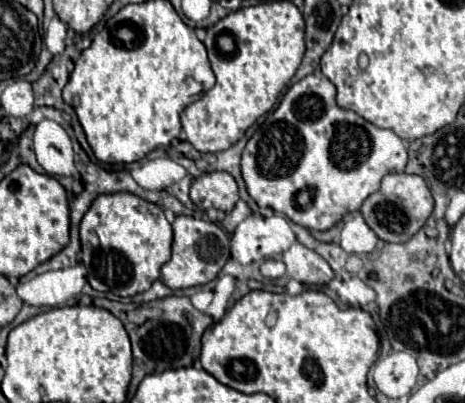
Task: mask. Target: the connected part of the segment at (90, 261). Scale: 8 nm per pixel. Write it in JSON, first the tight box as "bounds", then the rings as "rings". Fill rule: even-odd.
{"bounds":[79,193,173,297],"rings":[[[133,193],[97,195],[81,219],[79,233],[89,285],[115,297],[133,297],[147,291],[171,257],[173,231],[163,209]]]}

